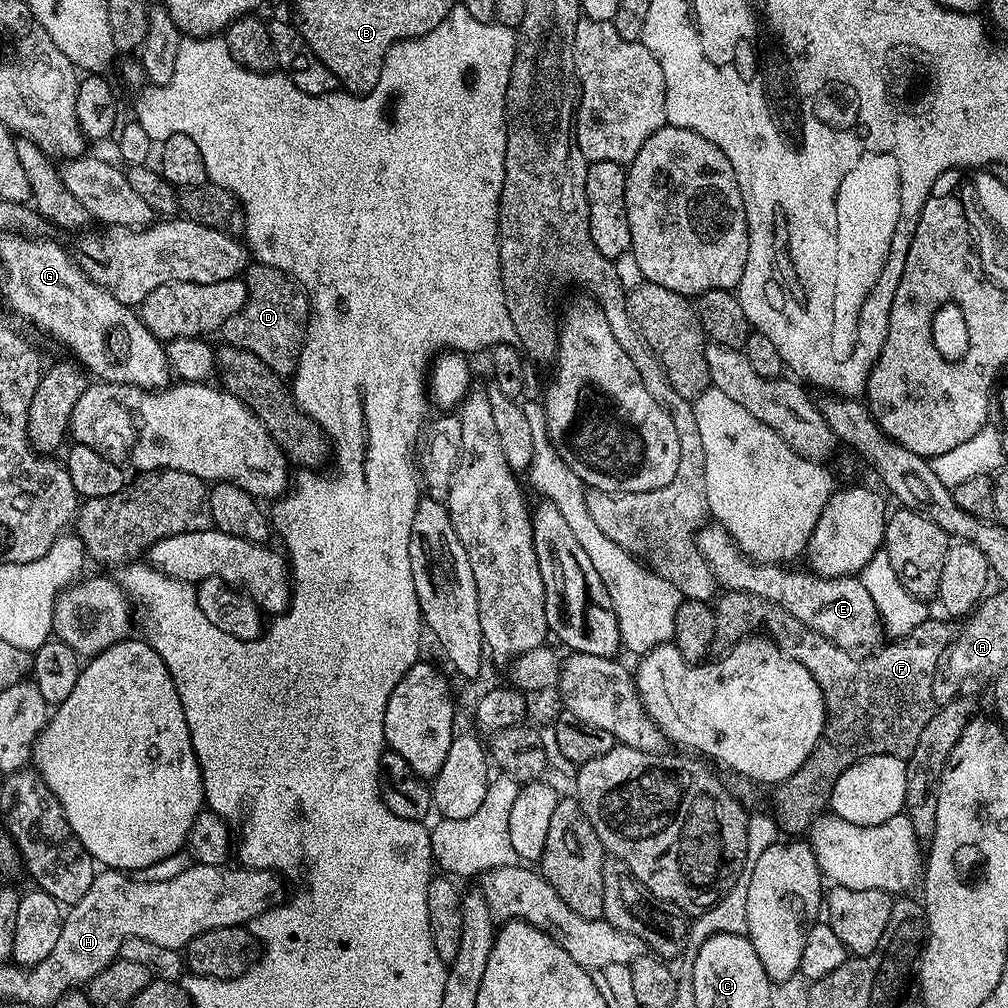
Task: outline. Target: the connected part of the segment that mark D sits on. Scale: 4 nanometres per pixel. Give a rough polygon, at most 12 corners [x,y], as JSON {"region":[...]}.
{"region":[[249,263],[248,297],[223,343],[291,377],[308,296],[269,264]]}

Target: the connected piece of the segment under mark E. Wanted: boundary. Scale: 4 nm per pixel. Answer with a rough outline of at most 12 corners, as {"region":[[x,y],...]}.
{"region":[[705,523],[696,549],[721,589],[758,594],[847,652],[881,647],[856,576],[757,564]]}

